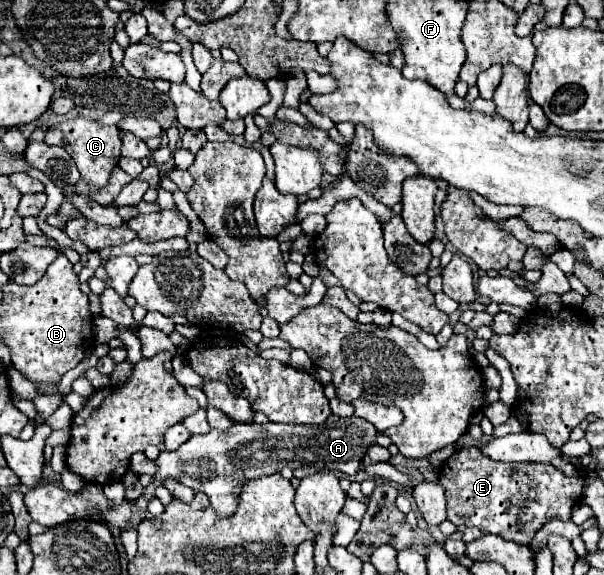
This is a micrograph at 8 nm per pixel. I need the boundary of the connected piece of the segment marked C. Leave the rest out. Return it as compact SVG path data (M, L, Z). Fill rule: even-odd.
M75 118L67 120L65 124L59 124L51 128L45 136L47 144L57 144L67 148L67 152L73 156L73 162L77 164L81 178L87 184L93 184L97 188L103 188L109 180L111 170L119 162L121 156L121 138L119 138L119 128L117 126L101 126L97 120L91 118Z

